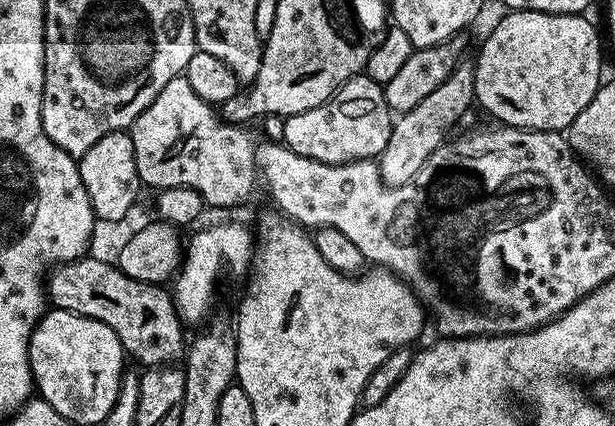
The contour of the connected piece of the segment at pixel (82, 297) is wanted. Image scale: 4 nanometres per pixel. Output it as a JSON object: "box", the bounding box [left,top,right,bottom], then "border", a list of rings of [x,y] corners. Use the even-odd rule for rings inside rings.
{"box":[45,256,185,367],"border":[[[84,256],[76,258],[74,262],[62,263],[50,271],[45,278],[45,294],[50,305],[57,310],[77,312],[81,316],[89,316],[93,320],[101,320],[113,332],[117,332],[117,340],[121,340],[124,351],[131,354],[140,362],[140,367],[165,366],[182,359],[185,354],[185,338],[183,329],[185,323],[179,317],[179,310],[175,307],[175,299],[170,293],[163,291],[162,285],[153,282],[142,282],[125,276],[114,261],[102,262],[99,258]]]}

